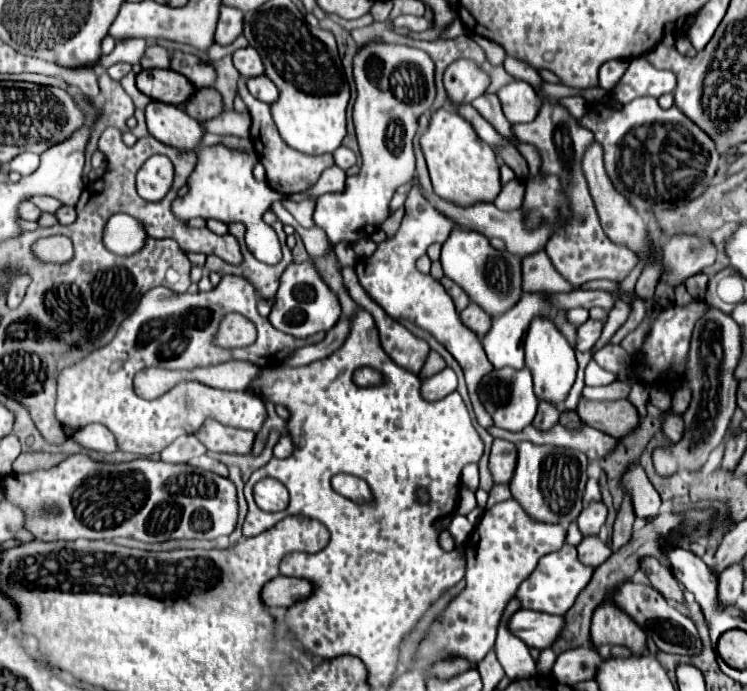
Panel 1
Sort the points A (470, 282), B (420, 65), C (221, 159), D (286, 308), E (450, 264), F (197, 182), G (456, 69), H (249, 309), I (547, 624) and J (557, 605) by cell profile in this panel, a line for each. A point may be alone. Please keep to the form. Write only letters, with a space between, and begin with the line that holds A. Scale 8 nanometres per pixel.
A E
B
C F
D
G
H
I
J

